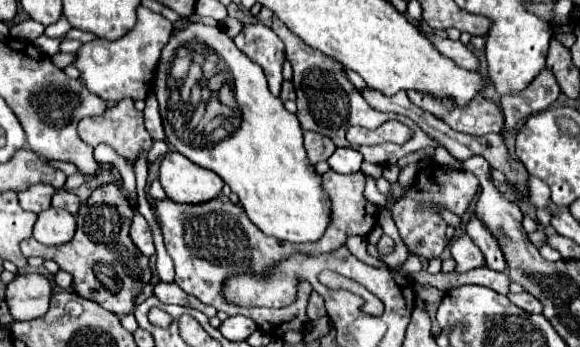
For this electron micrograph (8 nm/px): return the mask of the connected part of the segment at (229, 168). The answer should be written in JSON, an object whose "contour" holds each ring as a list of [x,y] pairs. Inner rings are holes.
{"contour":[[[188,24],[182,32],[172,34],[170,42],[161,52],[154,78],[153,89],[159,110],[160,104],[164,108],[170,97],[170,91],[167,91],[168,72],[172,68],[176,50],[186,44],[204,44],[220,58],[224,58],[234,76],[234,92],[242,110],[242,124],[232,136],[206,148],[190,148],[182,144],[182,140],[170,140],[170,144],[194,164],[216,172],[232,188],[232,192],[238,194],[246,214],[264,234],[296,244],[316,242],[318,238],[322,238],[326,226],[330,224],[332,202],[320,186],[322,178],[316,174],[314,166],[306,158],[300,122],[296,114],[290,114],[284,108],[280,98],[270,94],[262,68],[250,62],[250,58],[246,58],[246,54],[242,54],[220,28],[212,28],[206,24]]]}

